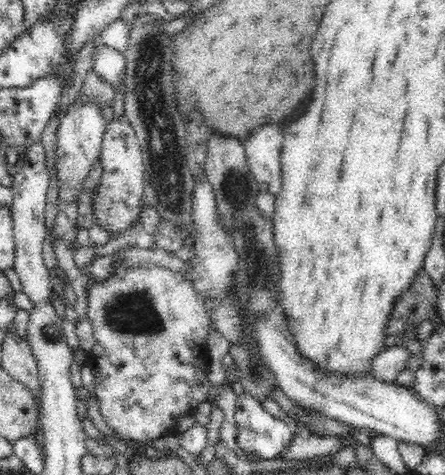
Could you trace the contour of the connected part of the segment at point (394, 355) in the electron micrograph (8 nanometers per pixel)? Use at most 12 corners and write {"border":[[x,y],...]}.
{"border":[[401,346],[381,350],[371,376],[395,382],[412,354]]}

